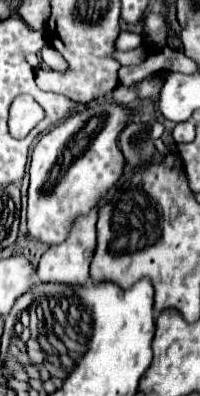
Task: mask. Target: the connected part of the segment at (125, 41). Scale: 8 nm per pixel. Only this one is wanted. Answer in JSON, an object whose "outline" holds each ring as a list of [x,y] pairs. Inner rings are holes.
{"outline":[[[121,31],[116,42],[114,42],[114,50],[120,52],[128,52],[138,48],[143,42],[142,36],[133,32]]]}

